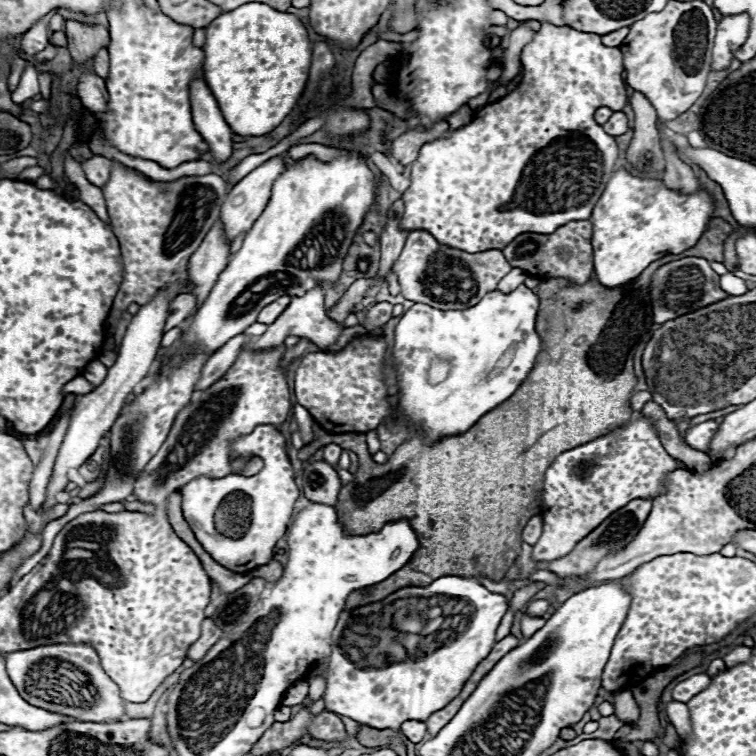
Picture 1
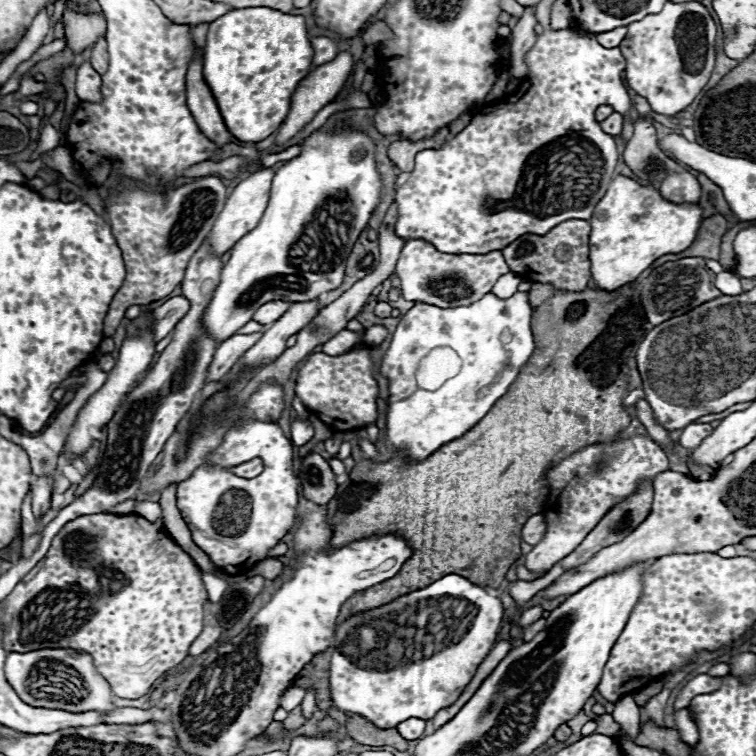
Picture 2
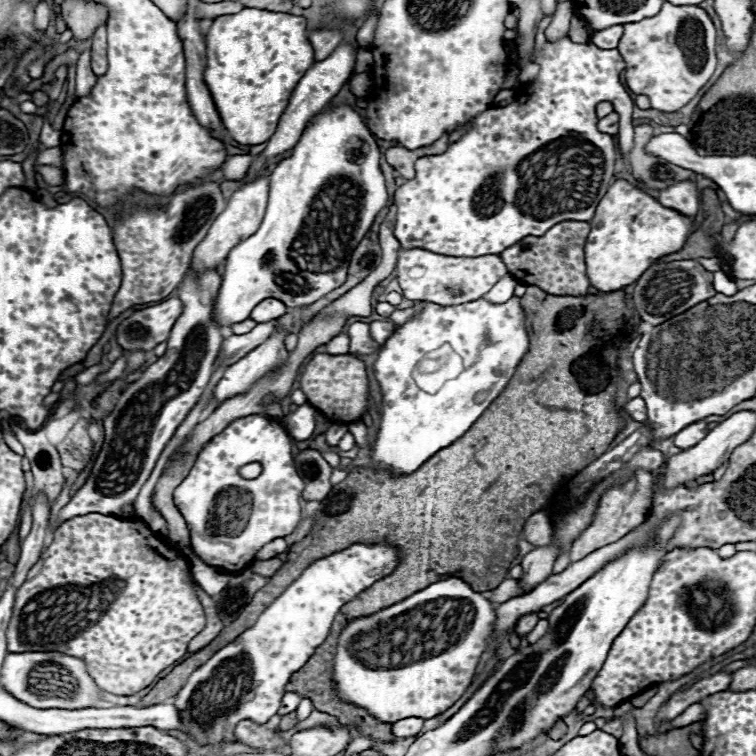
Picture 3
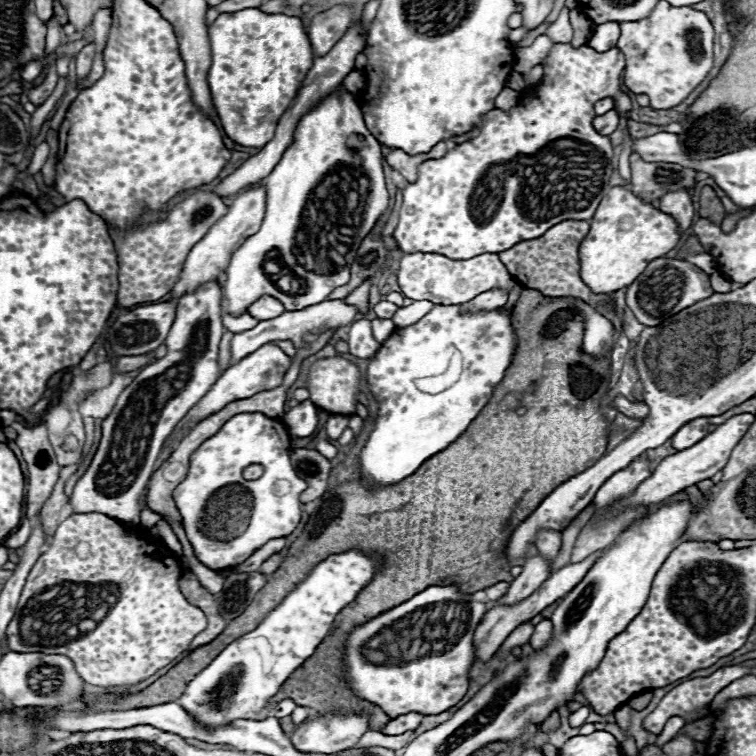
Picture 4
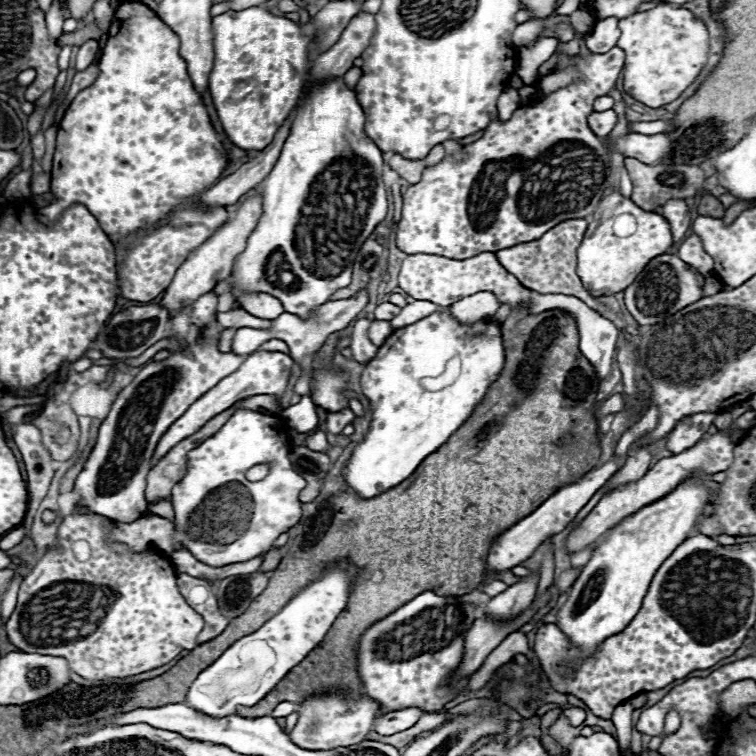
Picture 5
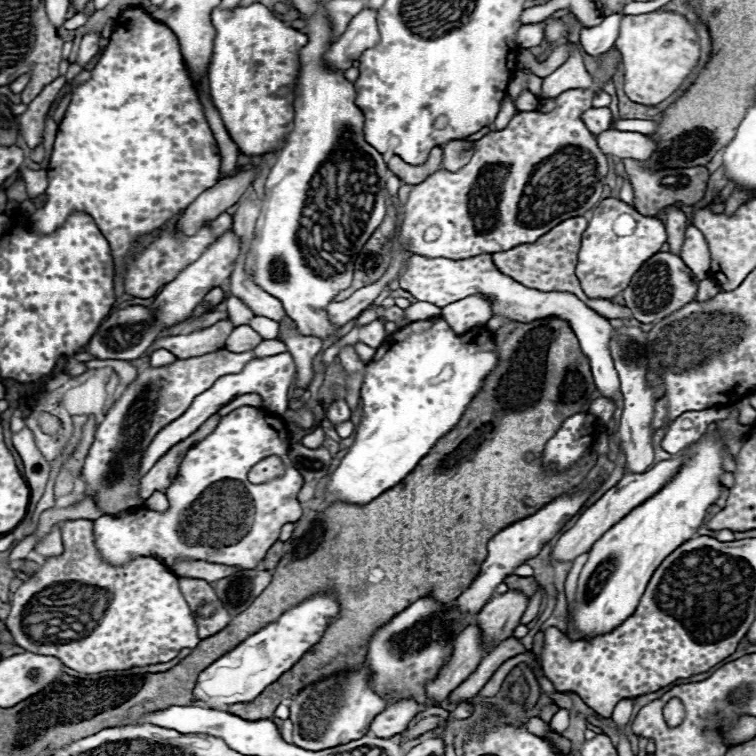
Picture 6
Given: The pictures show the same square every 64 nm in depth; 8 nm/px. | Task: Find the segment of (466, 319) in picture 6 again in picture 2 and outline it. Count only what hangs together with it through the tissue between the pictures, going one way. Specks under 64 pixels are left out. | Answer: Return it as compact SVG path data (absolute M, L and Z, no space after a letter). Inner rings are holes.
M508 272L496 282L496 286L492 288L492 294L496 294L496 298L510 298L518 290L520 282L522 282L522 278L518 274Z

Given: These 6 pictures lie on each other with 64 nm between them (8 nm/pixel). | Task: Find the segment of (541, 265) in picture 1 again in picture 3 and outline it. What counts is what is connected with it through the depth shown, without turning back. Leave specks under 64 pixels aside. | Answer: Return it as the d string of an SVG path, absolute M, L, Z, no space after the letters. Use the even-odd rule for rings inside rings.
M560 222L544 236L528 236L500 254L508 272L522 284L538 286L552 296L584 296L590 290L584 264L584 242L590 232L588 222Z

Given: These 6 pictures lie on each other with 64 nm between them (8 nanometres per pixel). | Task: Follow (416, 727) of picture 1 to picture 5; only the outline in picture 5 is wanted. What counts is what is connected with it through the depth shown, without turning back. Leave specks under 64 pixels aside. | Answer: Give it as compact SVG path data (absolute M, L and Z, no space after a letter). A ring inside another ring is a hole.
M414 706L404 708L404 710L386 712L382 718L376 720L374 730L376 730L380 736L390 736L390 734L396 734L396 732L404 732L404 730L412 728L422 714L424 714L424 712L422 712L420 708L414 708Z

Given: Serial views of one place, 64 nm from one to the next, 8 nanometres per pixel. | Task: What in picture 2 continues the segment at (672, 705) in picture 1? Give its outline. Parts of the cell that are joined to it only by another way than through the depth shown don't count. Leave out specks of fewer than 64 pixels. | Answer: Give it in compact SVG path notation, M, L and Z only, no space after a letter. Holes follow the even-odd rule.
M678 710L674 712L674 722L676 722L676 730L680 732L682 740L688 742L690 746L696 746L698 744L698 728L696 724L688 718L688 710Z

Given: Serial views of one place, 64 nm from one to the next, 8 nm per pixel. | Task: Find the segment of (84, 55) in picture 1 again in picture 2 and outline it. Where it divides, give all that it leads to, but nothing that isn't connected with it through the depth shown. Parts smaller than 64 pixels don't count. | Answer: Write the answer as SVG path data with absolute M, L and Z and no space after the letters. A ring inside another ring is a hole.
M66 8L62 22L66 28L68 48L72 52L82 52L84 48L94 46L94 42L106 32L104 14L84 14L84 12L74 12L72 8Z

